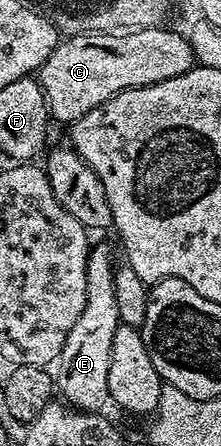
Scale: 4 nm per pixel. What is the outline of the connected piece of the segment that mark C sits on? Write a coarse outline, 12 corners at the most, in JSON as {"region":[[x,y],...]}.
{"region":[[167,26],[60,39],[37,79],[70,126],[196,64]]}

